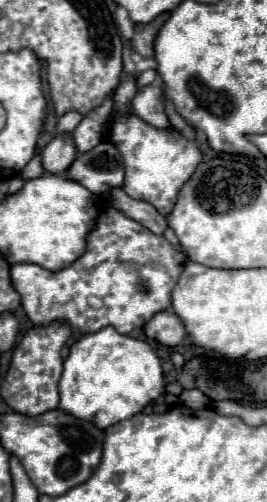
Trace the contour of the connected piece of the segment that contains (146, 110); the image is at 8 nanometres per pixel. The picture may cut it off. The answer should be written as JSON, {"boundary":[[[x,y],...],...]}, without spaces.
{"boundary":[[[152,83],[144,89],[138,89],[136,97],[132,99],[132,111],[146,123],[150,123],[156,129],[168,129],[172,127],[168,121],[168,115],[164,111],[164,99],[158,83]]]}

